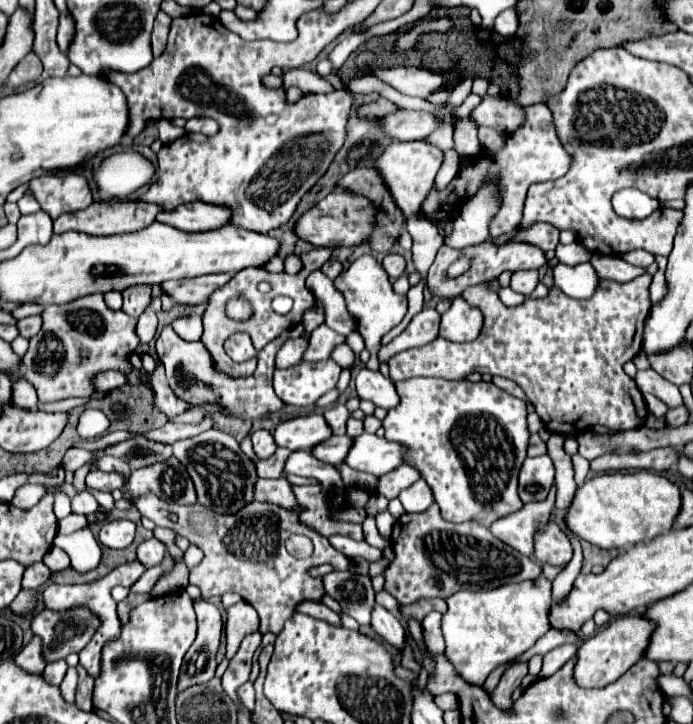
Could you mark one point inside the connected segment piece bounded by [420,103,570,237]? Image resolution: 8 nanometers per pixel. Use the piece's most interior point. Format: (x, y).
(532, 153)

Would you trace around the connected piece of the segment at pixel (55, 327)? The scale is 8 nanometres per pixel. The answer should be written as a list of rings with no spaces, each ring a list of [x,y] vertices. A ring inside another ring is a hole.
[[[94,293],[90,297],[80,297],[78,301],[70,301],[70,305],[50,305],[42,311],[42,329],[38,335],[30,339],[30,349],[22,359],[22,375],[36,387],[40,401],[58,401],[66,397],[90,397],[94,393],[92,377],[106,369],[116,369],[122,373],[132,371],[132,365],[126,361],[128,355],[140,345],[140,337],[136,335],[138,319],[124,313],[122,309],[114,311],[106,305],[102,293]]]

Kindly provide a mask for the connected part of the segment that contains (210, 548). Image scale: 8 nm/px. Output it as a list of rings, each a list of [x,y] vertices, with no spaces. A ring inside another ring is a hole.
[[[156,495],[134,497],[132,505],[140,511],[140,515],[148,517],[156,525],[174,529],[190,543],[196,543],[204,551],[204,561],[190,569],[190,583],[196,585],[204,597],[220,597],[228,591],[238,593],[256,609],[260,617],[260,633],[280,633],[288,615],[294,615],[296,605],[302,601],[322,601],[326,595],[324,583],[322,579],[308,577],[306,569],[320,563],[330,563],[334,571],[348,571],[352,563],[350,557],[336,551],[326,537],[314,533],[312,529],[304,529],[304,535],[314,543],[312,557],[296,559],[288,555],[284,543],[292,535],[292,527],[298,525],[298,515],[278,509],[278,505],[262,505],[254,501],[234,517],[218,517],[198,503],[190,507],[166,503]]]

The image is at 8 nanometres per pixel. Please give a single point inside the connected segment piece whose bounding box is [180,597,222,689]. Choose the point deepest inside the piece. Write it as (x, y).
(199, 665)

